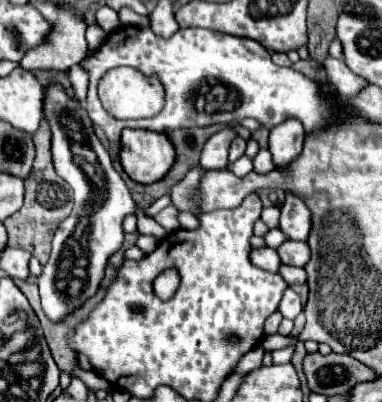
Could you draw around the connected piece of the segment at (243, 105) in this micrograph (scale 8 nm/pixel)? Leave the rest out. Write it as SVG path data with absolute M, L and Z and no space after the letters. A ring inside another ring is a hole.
M122 25L114 35L108 35L98 53L86 61L82 67L90 75L86 111L90 119L102 127L110 143L120 141L120 131L130 129L150 129L150 131L172 131L188 127L206 127L214 123L230 125L244 117L256 119L260 125L272 129L280 119L298 119L304 125L306 135L314 131L324 131L334 123L342 121L342 101L332 93L324 91L316 79L292 67L278 67L272 63L268 49L254 39L234 37L218 33L212 29L178 29L174 37L162 39L148 27L126 27ZM128 65L146 75L158 75L166 89L166 105L152 119L136 121L116 121L102 109L98 99L98 81L108 69Z

